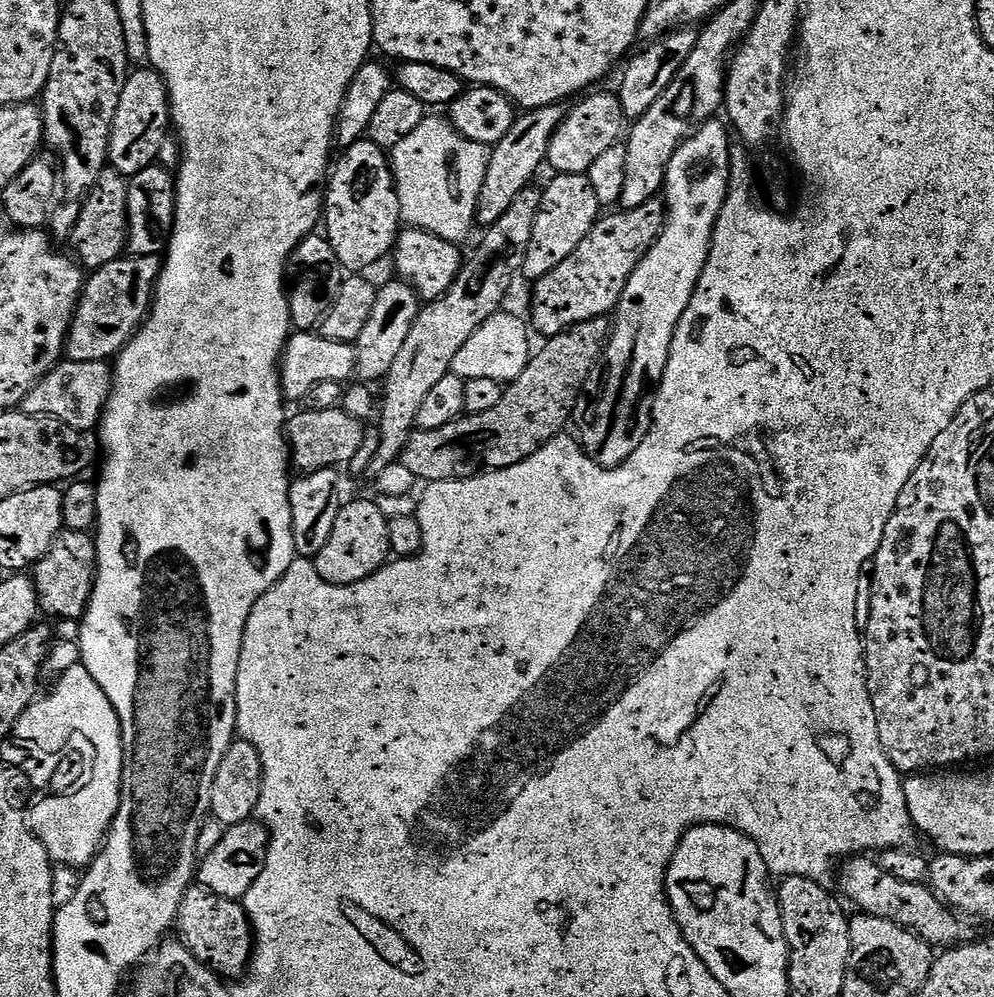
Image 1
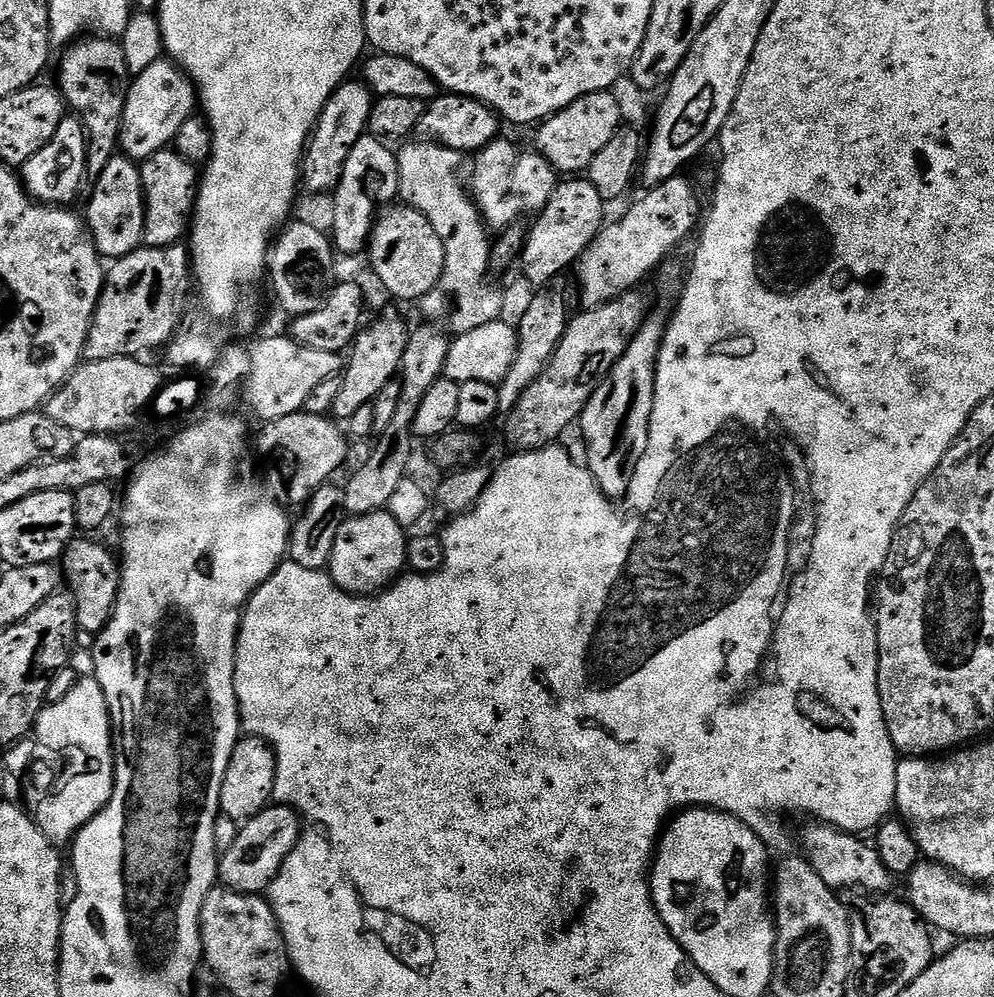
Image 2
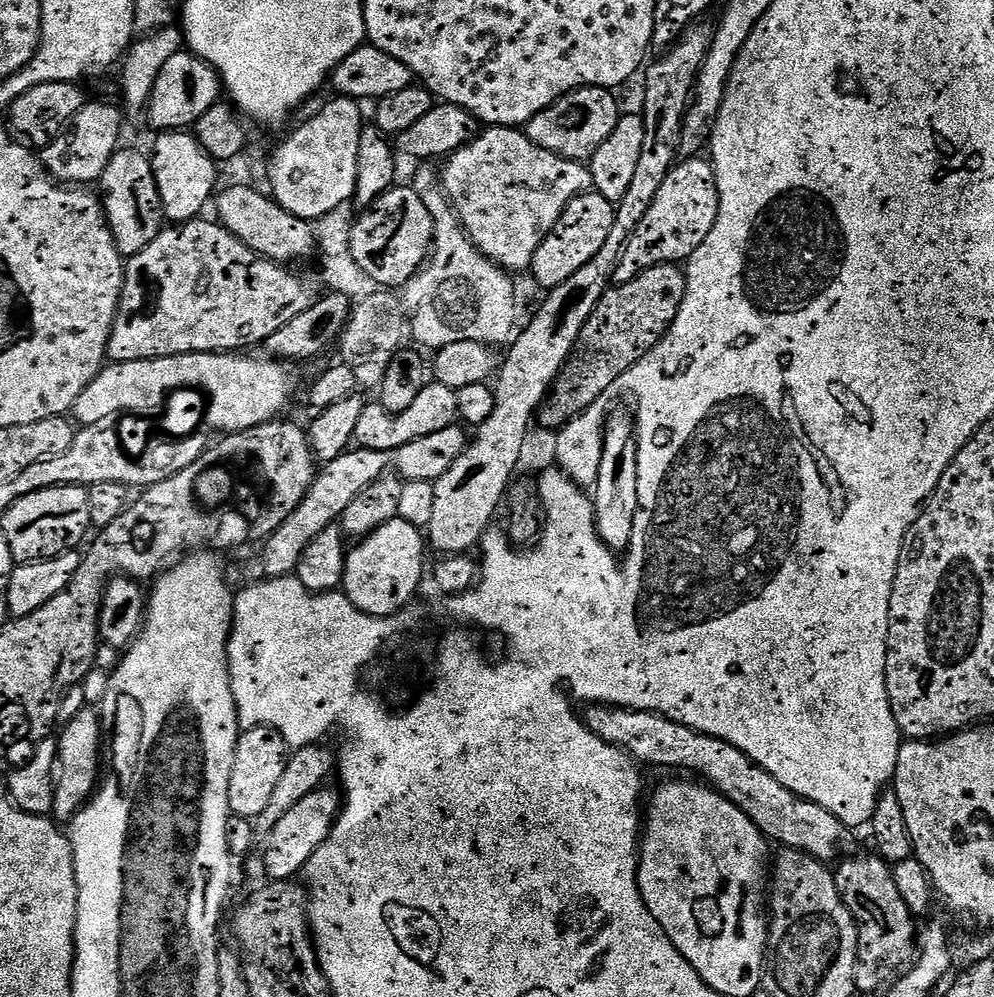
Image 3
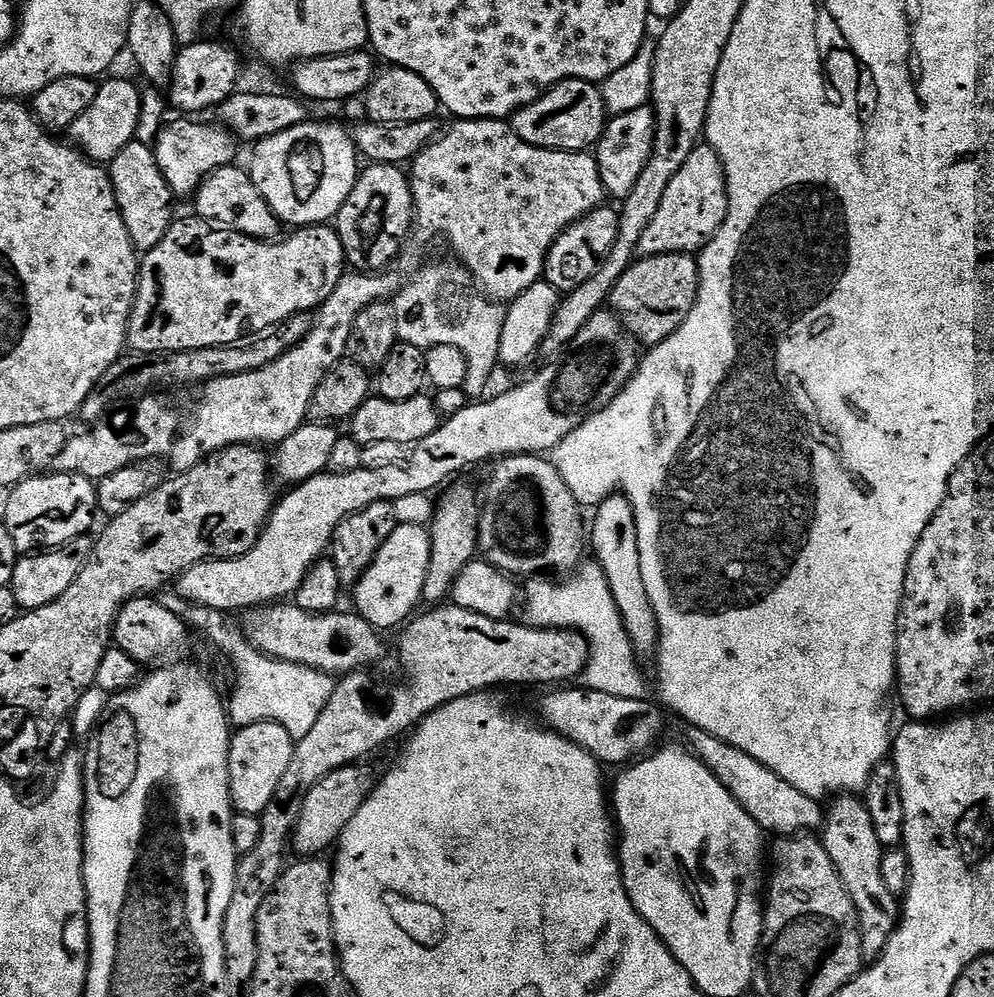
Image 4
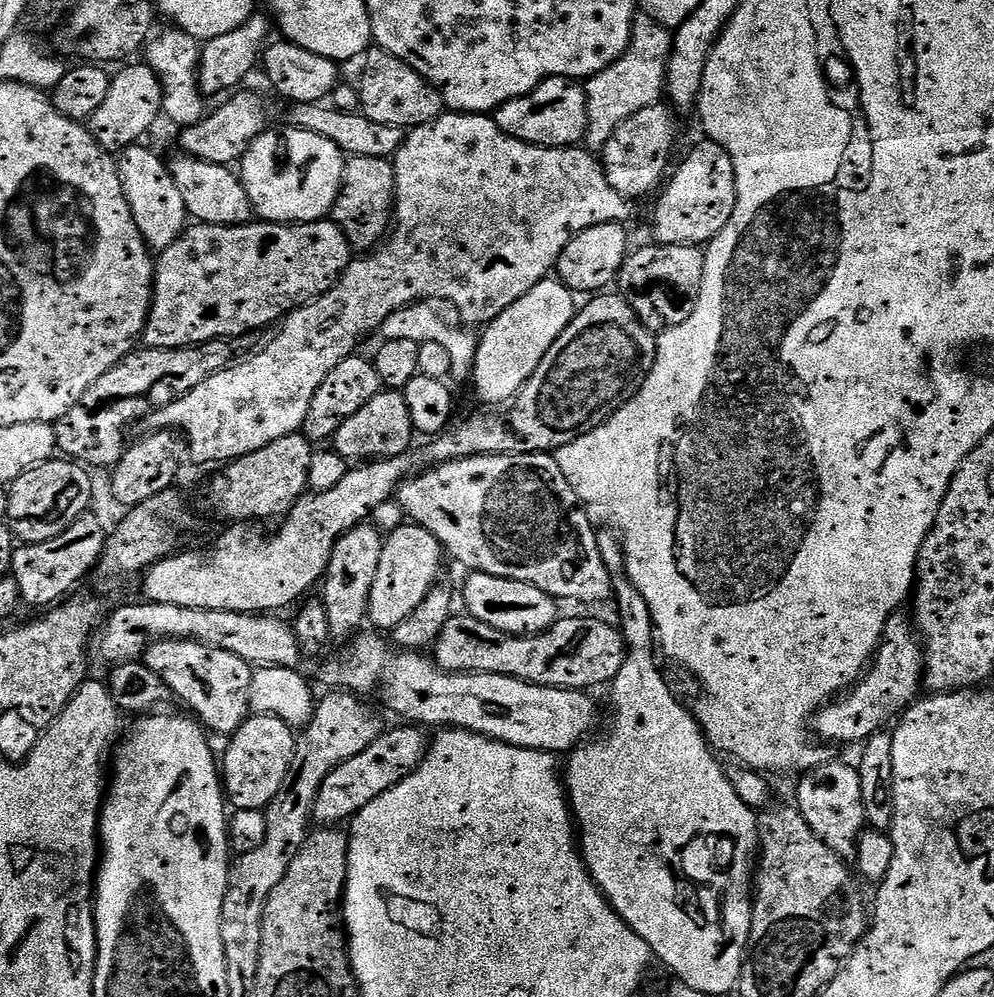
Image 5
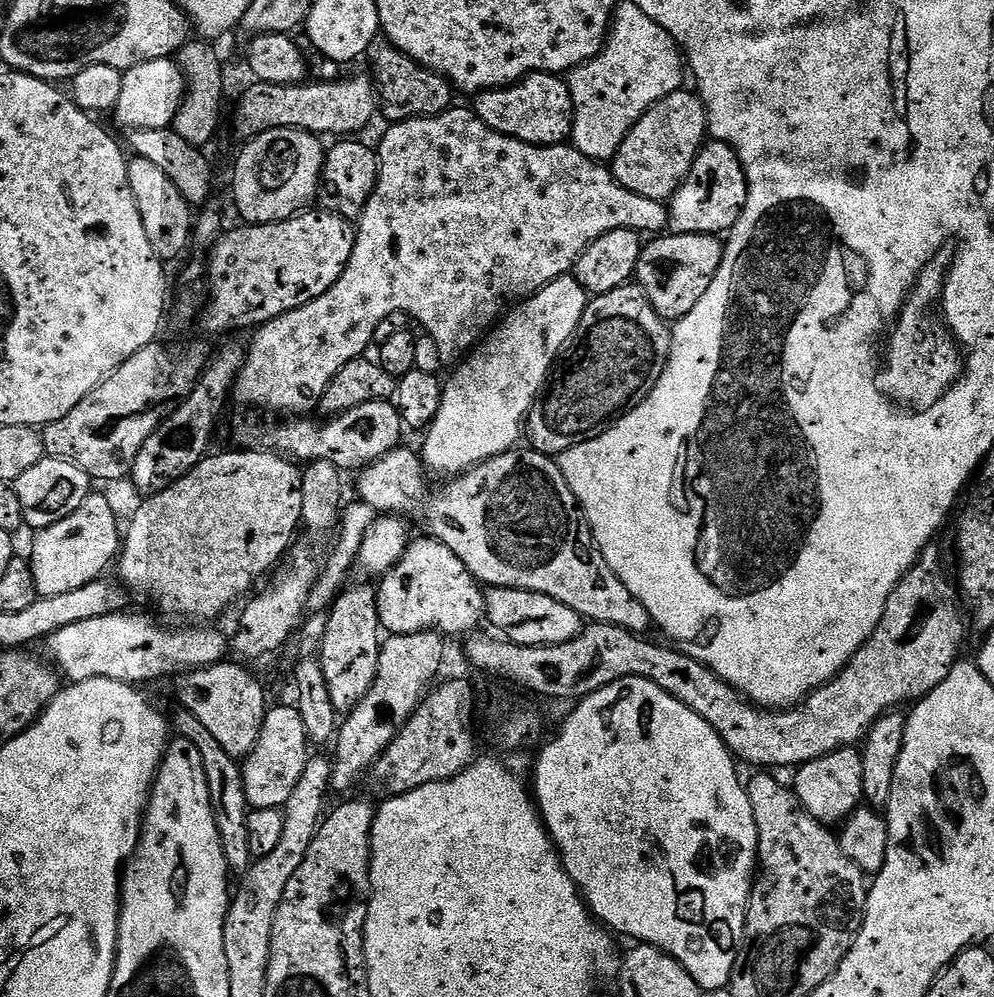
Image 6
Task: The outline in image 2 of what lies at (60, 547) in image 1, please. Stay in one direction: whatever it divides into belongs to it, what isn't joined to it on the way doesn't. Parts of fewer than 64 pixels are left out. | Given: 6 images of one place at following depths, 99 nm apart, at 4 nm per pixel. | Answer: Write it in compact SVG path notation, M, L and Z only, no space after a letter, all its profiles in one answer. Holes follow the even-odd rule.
M76 538L64 550L62 580L76 604L76 627L81 632L98 634L108 624L120 593L120 561L92 538Z

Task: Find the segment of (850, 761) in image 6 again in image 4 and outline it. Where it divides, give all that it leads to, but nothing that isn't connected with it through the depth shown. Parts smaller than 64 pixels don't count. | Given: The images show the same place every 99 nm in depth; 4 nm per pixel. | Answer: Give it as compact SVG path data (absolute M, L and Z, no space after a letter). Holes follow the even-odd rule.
M833 795L827 801L823 813L824 823L818 839L826 854L830 854L830 862L834 862L856 907L860 919L860 949L865 957L875 958L888 945L888 939L892 936L902 911L901 901L894 894L890 894L882 879L882 858L886 850L878 842L870 810L866 810L859 795Z

